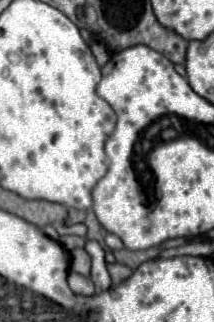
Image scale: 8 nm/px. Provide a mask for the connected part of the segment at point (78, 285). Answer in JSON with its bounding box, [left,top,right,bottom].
[69,272,97,296]

